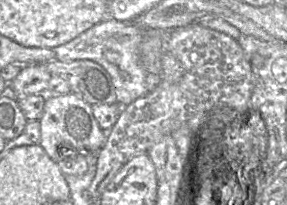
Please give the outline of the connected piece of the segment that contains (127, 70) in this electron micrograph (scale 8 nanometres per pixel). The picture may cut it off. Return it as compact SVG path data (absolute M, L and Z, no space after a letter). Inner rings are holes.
M107 17L95 24L72 41L52 50L56 59L62 62L91 60L100 64L110 75L117 95L117 103L127 106L148 93L146 77L148 72L143 67L139 46L144 39L144 30L132 22L122 22Z

